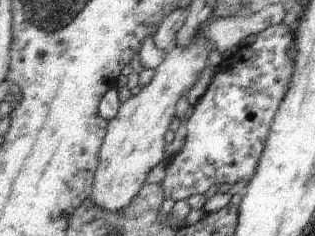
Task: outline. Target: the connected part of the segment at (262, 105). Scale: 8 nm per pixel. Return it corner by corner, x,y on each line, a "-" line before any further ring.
269,26
256,35
256,40
249,47
239,48
230,59
223,60
204,94
193,105
193,113
185,123
187,135
183,149
171,157
167,164
166,176
161,183
164,200
186,201
192,195
205,193
212,185
227,182
234,184
252,178
275,112
287,93
294,68
293,60
287,57
287,49
293,40
294,26

